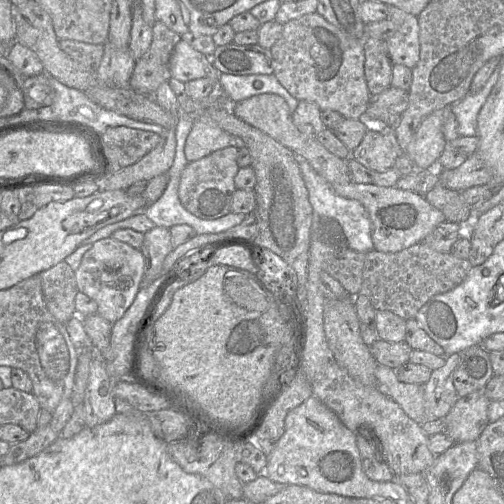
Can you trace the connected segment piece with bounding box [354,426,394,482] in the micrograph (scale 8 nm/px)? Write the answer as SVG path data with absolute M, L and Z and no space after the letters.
M359 427L355 433L361 465L366 476L378 482L391 481L394 473L384 460L382 449L367 427Z

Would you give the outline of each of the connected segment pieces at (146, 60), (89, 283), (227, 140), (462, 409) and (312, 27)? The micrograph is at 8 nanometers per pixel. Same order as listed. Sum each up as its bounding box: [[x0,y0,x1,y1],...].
[[129,21,181,95],[75,238,145,324],[184,116,233,162],[444,390,490,443],[270,11,372,119]]

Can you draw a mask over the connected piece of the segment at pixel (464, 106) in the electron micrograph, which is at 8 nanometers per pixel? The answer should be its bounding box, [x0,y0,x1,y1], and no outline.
[450,64,500,136]

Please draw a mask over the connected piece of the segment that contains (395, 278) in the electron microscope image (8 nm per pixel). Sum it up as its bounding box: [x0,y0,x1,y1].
[360,243,471,320]

